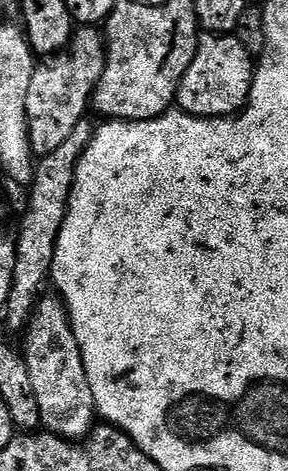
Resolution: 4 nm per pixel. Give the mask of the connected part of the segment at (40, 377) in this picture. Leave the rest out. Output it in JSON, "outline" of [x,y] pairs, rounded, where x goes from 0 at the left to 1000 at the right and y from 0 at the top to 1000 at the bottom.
{"outline":[[[198,631],[153,635],[139,637],[142,654],[115,677],[115,713],[94,739],[108,817],[122,822],[122,841],[132,843],[146,900],[215,932],[281,936],[340,896],[337,851],[226,643]]]}

